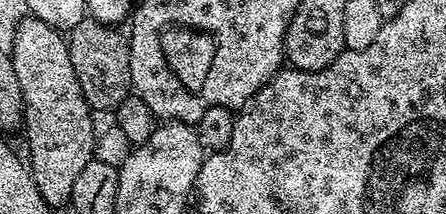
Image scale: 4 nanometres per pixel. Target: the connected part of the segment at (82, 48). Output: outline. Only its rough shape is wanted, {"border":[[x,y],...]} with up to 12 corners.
{"border":[[85,18],[69,29],[87,106],[113,113],[134,87],[127,37]]}

